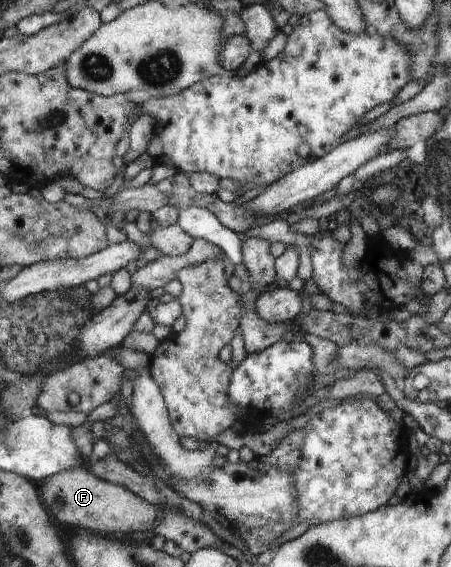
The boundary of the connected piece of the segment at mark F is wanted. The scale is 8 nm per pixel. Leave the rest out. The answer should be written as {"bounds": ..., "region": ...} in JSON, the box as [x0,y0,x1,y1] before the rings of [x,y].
{"bounds":[40,468,159,534],"region":[[[74,468],[55,475],[50,483],[40,484],[40,498],[46,505],[48,515],[62,523],[71,523],[76,527],[93,529],[106,534],[130,534],[137,531],[155,532],[159,507],[143,500],[129,488],[106,482],[84,468]]]}

